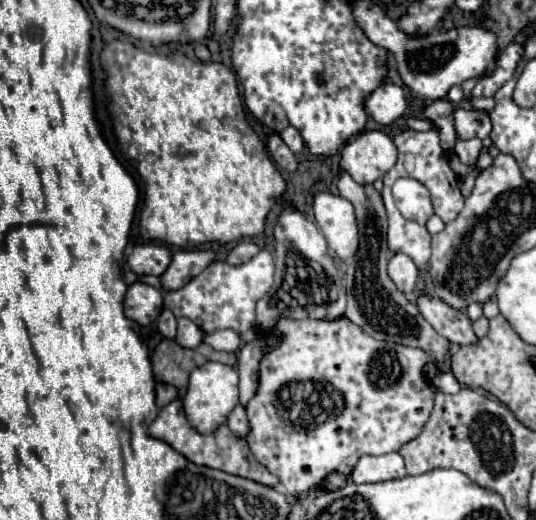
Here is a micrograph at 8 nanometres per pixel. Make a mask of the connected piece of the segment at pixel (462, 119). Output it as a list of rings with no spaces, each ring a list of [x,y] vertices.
[[[456,108],[454,110],[454,128],[460,140],[480,138],[484,140],[492,132],[492,122],[488,112],[476,108]]]

